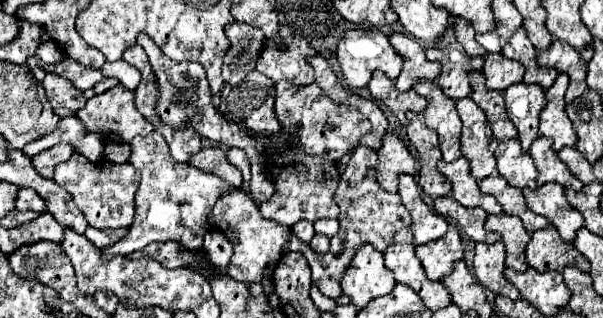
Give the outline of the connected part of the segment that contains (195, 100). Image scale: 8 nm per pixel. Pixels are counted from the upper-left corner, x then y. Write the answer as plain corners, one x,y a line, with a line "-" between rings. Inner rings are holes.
146,34
138,36
138,44
146,50
146,54
150,58
150,66
152,66
156,90
158,90
156,110
158,110
162,122
166,122
166,126
170,126
172,130
182,130
190,124
194,130
198,130
200,136
214,140
220,146
242,148
248,154
248,160
252,162
252,180
248,184
248,192
254,198
254,202
266,202
274,194
274,182
270,182
270,174
266,174
266,156
264,156
266,146
262,146
262,142
254,142
254,138
250,138
250,134
234,132
232,128
228,128
228,122
212,106
212,92
210,92
206,70
202,68
202,64
174,62
174,60
166,58
162,54
162,50
154,42
150,42
150,38

